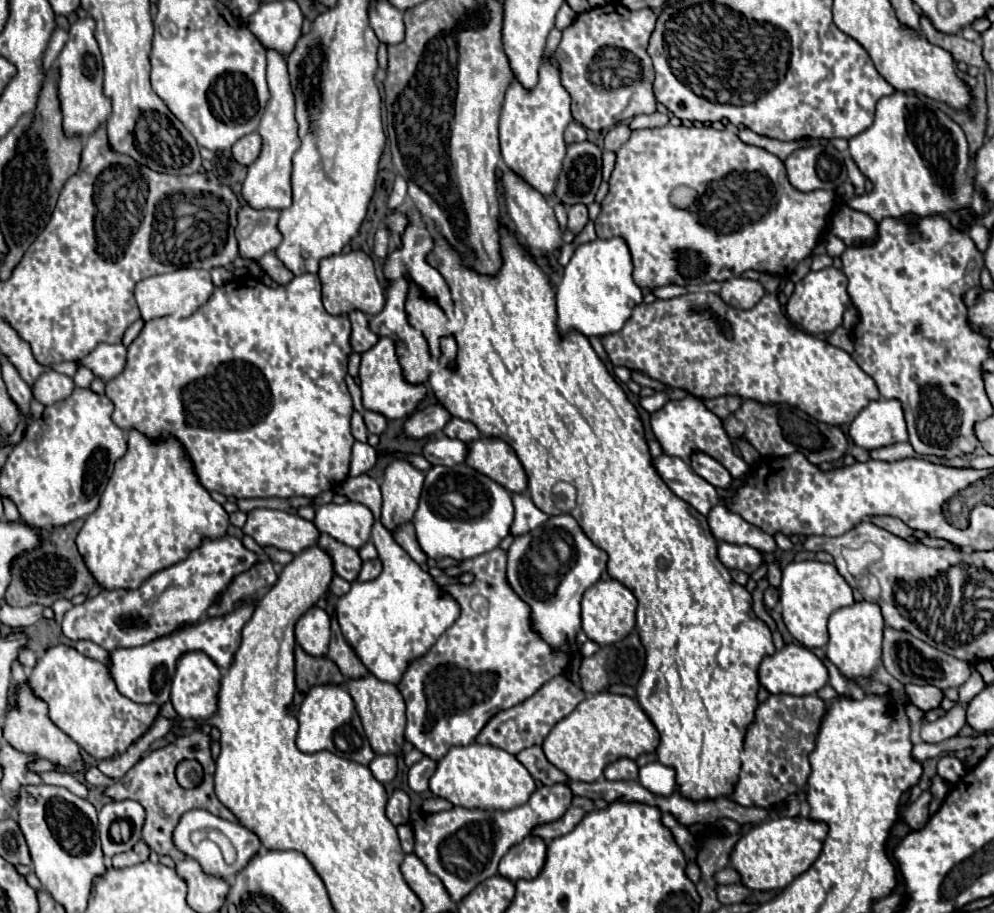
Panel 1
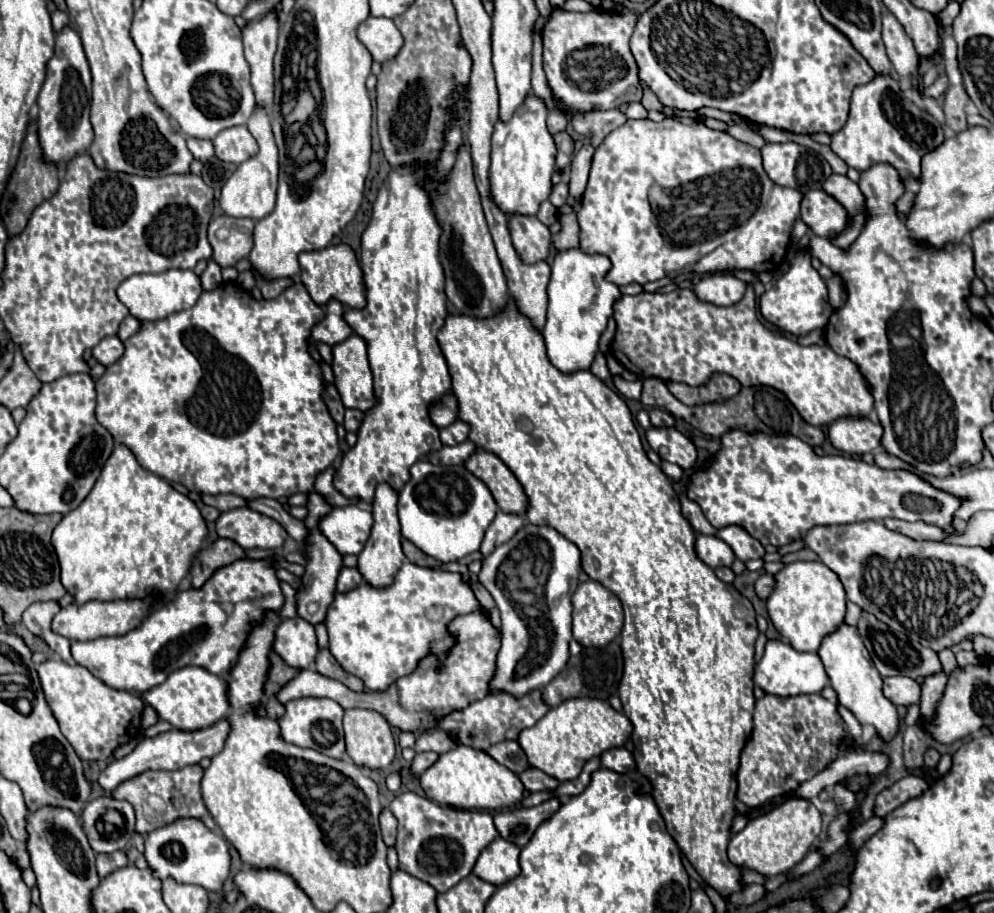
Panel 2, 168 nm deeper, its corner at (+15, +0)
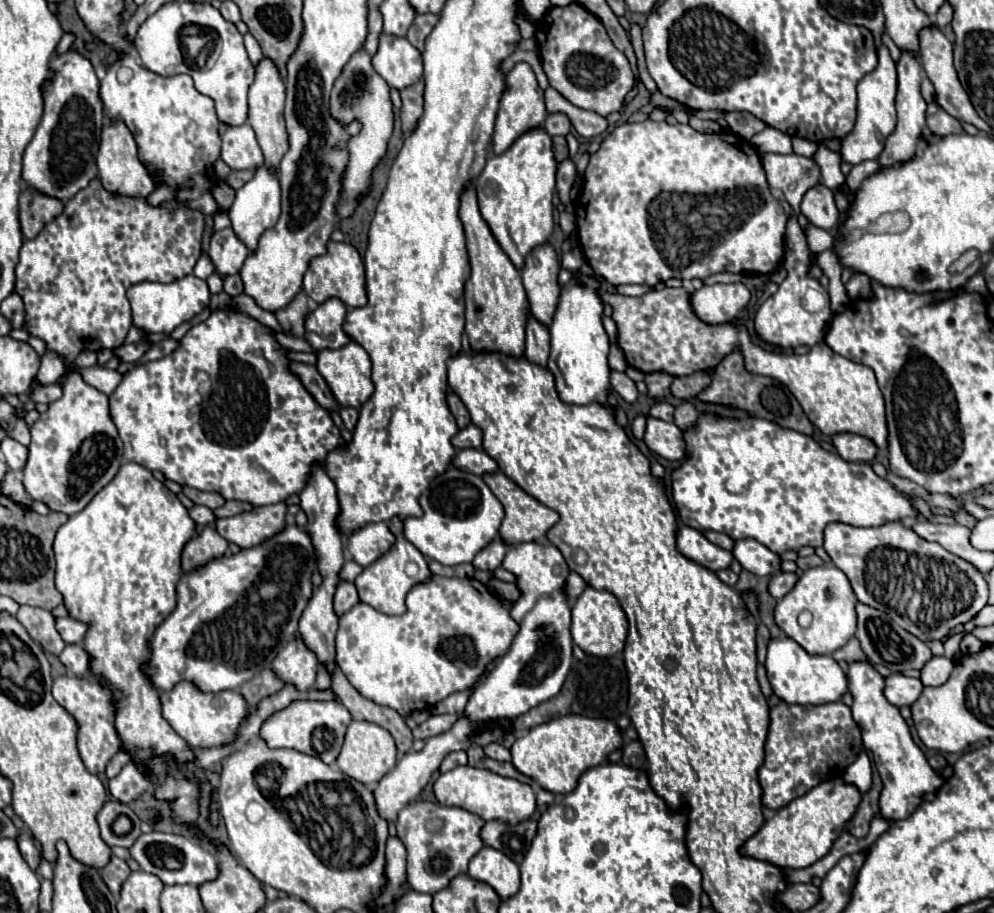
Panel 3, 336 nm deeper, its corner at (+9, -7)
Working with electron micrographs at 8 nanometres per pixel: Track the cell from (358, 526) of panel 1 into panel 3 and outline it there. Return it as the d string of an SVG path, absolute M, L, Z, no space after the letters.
M368 523L348 537L348 551L358 565L368 567L390 543L394 543L394 535L390 535L386 523Z

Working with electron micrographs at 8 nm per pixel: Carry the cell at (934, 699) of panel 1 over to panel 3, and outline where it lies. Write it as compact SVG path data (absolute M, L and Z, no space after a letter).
M890 675L886 677L886 687L884 687L884 695L886 699L896 705L912 705L918 701L918 697L922 695L922 681L920 679L912 679L912 677L904 677L904 675Z

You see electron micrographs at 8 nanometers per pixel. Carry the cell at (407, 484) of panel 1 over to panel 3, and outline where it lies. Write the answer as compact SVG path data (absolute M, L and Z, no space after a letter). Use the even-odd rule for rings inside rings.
M392 517L388 527L390 527L392 535L396 537L394 545L384 555L380 555L372 565L368 565L354 579L354 585L358 587L358 595L360 595L362 603L368 603L374 609L378 609L382 613L388 613L388 615L402 615L402 611L406 611L406 605L404 605L406 591L410 591L410 587L414 587L416 583L426 581L430 577L430 571L428 571L428 563L426 563L424 555L412 543L408 543L404 539L404 523L402 523L402 519L400 517ZM408 563L416 563L418 565L418 573L414 577L410 577L406 573L406 565Z

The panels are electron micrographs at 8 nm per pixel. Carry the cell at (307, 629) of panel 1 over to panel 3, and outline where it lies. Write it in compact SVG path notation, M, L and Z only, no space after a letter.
M294 637L276 655L272 669L284 683L294 683L298 689L310 689L316 681L318 665L316 653L306 647L304 639Z

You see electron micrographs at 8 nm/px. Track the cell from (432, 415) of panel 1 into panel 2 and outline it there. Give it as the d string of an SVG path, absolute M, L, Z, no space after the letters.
M448 392L436 406L430 408L430 418L438 428L446 428L458 418L458 400L452 392Z

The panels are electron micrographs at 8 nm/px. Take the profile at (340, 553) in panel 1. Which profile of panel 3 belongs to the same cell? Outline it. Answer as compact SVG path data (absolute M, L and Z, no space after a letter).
M226 501L224 507L220 507L220 509L214 511L214 515L216 517L232 517L232 515L240 515L240 513L252 511L252 509L254 507L250 503L246 503L246 501Z

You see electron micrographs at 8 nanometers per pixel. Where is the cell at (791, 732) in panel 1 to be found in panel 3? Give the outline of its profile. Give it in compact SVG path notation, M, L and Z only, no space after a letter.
M780 701L770 709L766 755L758 769L762 805L768 809L780 809L816 785L842 775L860 749L864 749L864 745L858 725L850 715L850 707L844 703L790 705Z

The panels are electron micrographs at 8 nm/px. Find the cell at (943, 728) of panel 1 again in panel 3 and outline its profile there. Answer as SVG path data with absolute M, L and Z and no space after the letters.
M932 657L930 663L926 663L926 667L922 669L922 677L920 681L926 687L940 687L948 681L950 673L954 669L954 663L946 657Z

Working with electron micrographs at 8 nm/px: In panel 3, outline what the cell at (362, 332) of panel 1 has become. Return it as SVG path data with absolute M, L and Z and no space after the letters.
M328 299L318 305L318 309L306 317L306 341L318 351L344 347L350 341L342 329L344 317L346 305L340 299Z

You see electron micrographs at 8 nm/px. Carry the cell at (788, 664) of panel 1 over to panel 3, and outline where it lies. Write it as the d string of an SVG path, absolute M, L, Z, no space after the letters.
M778 637L768 643L766 671L774 695L778 695L786 703L800 703L800 705L832 703L838 701L842 693L848 689L846 673L832 657L808 655L796 641L788 637Z

